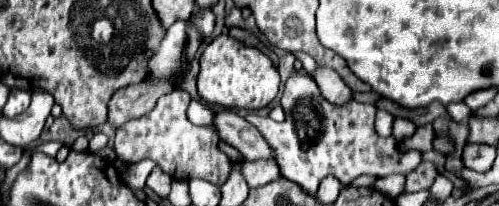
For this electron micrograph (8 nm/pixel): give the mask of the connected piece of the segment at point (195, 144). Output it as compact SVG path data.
M174 90L164 94L156 106L124 126L116 130L114 138L114 152L118 158L128 162L138 162L144 158L154 160L168 176L174 180L192 180L192 178L204 178L214 182L216 186L222 186L226 178L230 176L232 162L230 158L218 148L220 138L216 138L216 126L194 126L188 116L190 94L184 90Z

